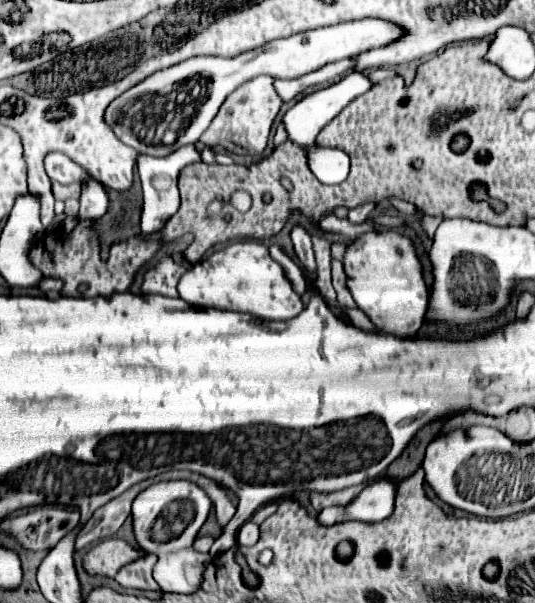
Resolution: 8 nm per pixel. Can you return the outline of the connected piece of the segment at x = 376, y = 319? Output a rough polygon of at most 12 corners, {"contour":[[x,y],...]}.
{"contour":[[366,232],[346,248],[356,306],[414,336],[430,290],[410,238]]}

